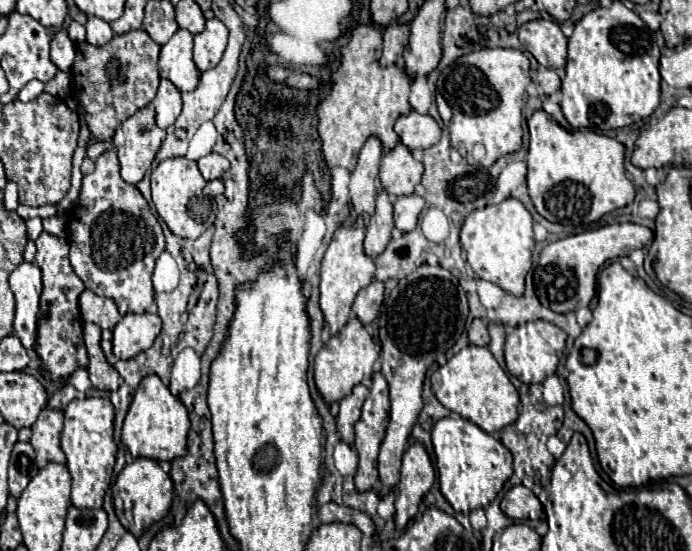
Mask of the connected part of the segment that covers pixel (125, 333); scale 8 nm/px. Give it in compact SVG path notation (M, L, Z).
M124 314L122 320L112 330L112 352L116 358L128 360L134 358L138 352L150 348L154 338L162 328L158 314Z

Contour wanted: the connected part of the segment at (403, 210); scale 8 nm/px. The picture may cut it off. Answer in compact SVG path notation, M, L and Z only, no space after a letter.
M416 192L410 196L398 196L394 198L394 222L396 228L402 232L410 232L418 224L418 216L424 210L426 200L418 196Z

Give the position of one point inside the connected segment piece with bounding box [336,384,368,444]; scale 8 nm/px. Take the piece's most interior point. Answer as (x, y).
(350, 405)

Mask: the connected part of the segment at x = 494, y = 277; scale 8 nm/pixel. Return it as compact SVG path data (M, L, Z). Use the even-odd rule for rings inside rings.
M508 198L500 204L474 210L462 224L460 242L466 248L468 264L478 278L494 282L514 296L524 294L524 276L532 266L534 232L532 214L524 208L520 200Z

